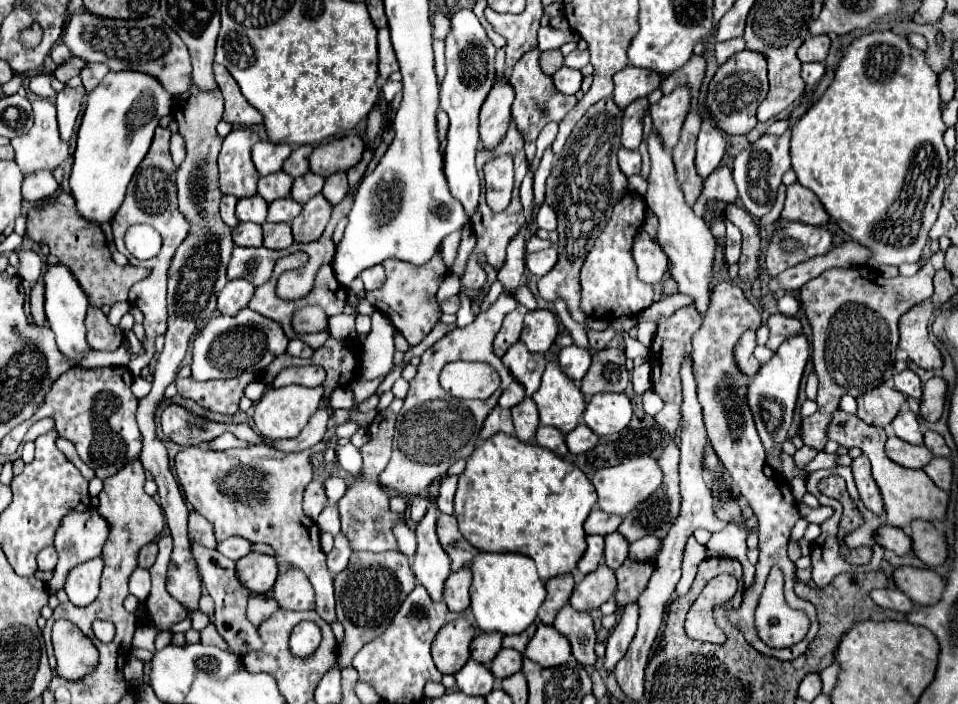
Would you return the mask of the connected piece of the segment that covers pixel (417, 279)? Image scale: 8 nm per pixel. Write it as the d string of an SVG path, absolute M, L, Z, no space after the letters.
M440 252L428 264L424 264L424 268L416 268L400 260L386 260L382 266L386 268L384 286L378 290L366 292L364 298L392 320L396 330L408 340L410 346L416 346L432 330L432 326L440 320L442 312L436 304L436 290L446 276L446 266L440 258Z

